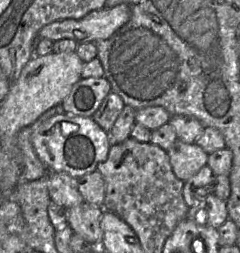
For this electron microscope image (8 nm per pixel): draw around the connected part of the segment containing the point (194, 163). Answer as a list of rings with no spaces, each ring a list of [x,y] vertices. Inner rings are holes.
[[[176,139],[166,153],[174,175],[183,182],[207,165],[208,153],[196,143],[184,143]]]

